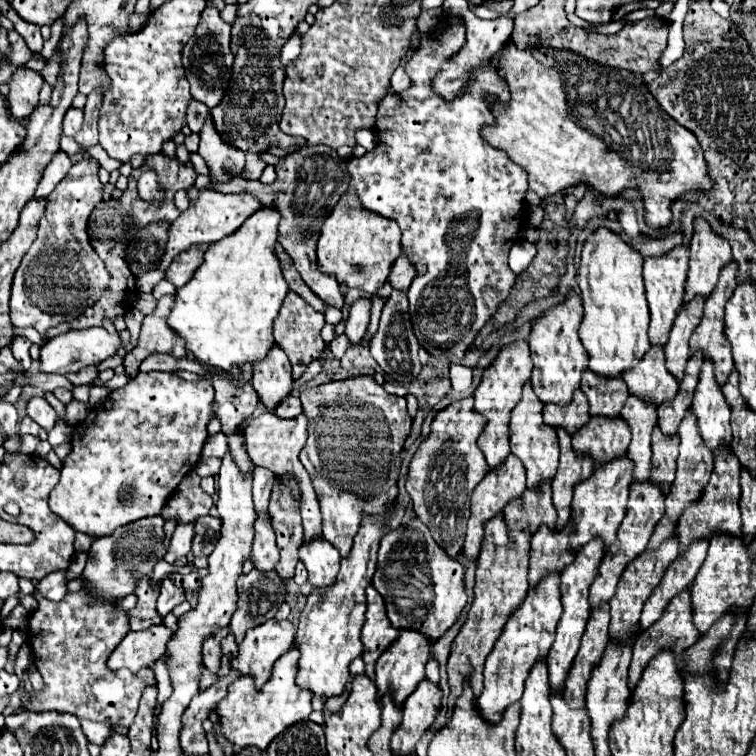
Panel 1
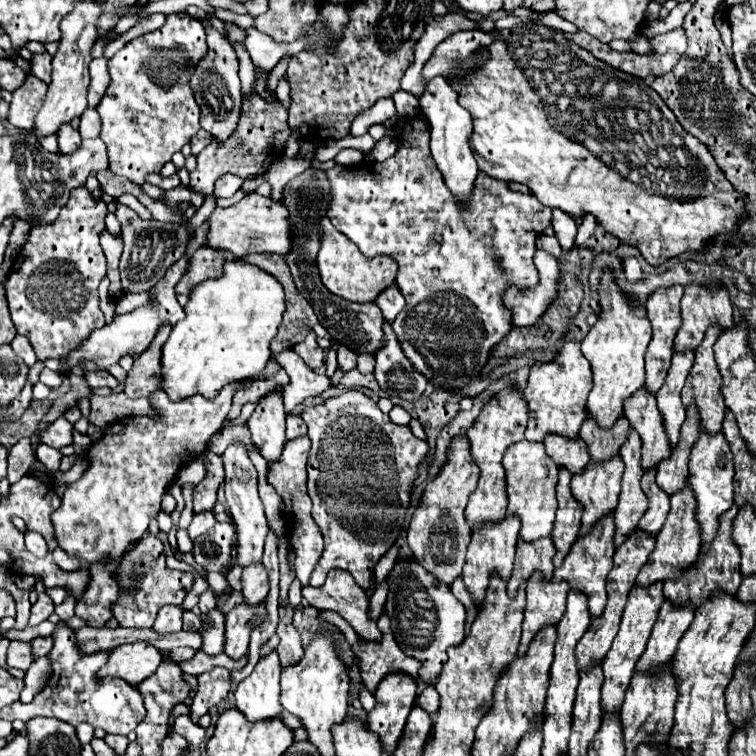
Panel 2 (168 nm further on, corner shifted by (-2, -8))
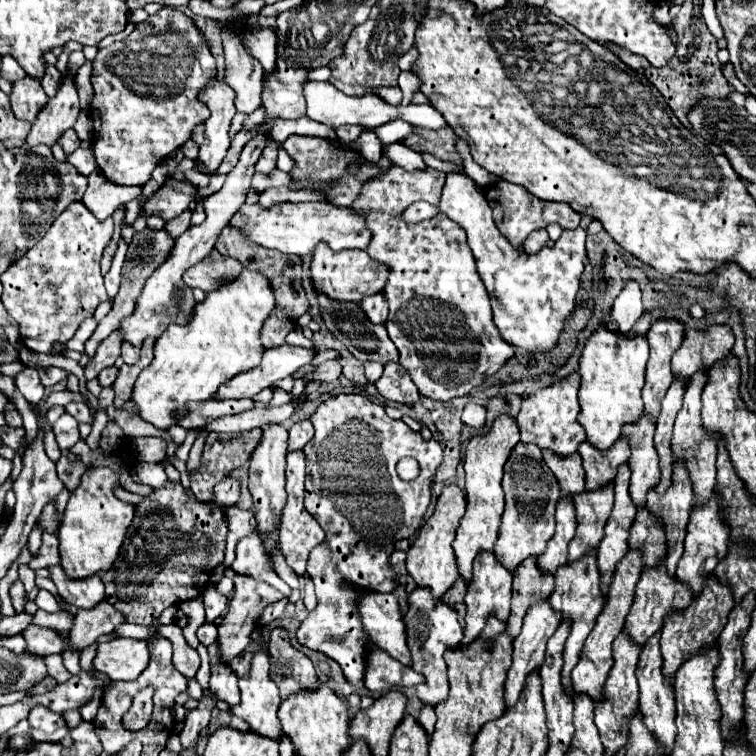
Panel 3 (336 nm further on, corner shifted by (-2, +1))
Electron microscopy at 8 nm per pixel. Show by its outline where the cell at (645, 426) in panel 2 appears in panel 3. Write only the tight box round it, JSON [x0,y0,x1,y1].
[623,418,659,508]

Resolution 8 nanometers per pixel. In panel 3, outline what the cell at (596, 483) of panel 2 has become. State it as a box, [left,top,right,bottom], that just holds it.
[569,484,613,562]

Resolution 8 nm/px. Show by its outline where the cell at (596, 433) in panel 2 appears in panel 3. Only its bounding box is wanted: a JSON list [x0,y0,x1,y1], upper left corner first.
[579,438,631,490]

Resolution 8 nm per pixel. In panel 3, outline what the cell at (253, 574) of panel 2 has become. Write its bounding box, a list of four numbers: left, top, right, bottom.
[217,574,283,662]

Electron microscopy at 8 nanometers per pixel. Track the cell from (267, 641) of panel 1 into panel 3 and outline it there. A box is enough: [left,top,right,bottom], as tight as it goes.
[233,652,283,742]

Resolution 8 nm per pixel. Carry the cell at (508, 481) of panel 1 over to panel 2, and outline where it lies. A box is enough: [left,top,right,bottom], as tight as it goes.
[463,515,519,605]

